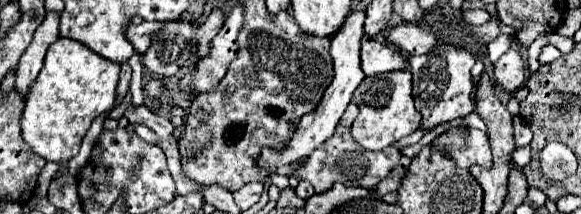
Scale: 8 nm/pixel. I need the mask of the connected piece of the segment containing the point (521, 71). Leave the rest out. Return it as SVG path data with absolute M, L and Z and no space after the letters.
M512 47L494 65L494 75L508 93L514 93L526 81L526 69L526 59L516 47Z

